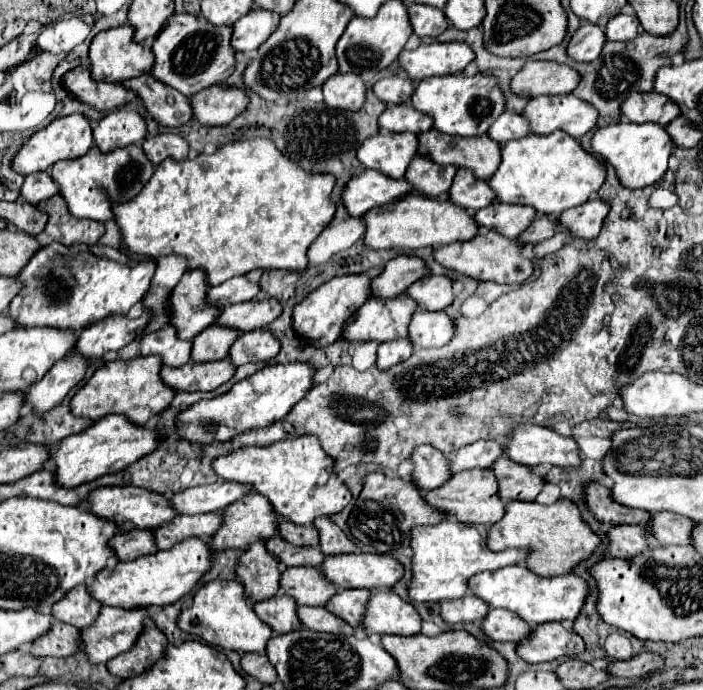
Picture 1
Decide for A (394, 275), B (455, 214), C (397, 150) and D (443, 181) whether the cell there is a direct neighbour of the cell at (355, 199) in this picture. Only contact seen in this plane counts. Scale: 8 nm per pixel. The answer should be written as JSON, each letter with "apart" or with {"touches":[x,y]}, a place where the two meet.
{"A":"apart","B":{"touches":[387,204]},"C":{"touches":[382,173]},"D":{"touches":[409,183]}}

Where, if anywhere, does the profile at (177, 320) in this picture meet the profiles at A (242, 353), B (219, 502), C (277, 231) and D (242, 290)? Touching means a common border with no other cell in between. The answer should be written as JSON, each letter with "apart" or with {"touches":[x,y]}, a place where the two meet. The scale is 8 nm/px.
{"A":"apart","B":"apart","C":{"touches":[204,273]},"D":{"touches":[209,303]}}

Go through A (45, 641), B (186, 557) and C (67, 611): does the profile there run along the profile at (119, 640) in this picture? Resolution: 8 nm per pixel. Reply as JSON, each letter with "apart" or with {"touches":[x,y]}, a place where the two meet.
{"A":{"touches":[80,640]},"B":{"touches":[126,608]},"C":{"touches":[95,619]}}

